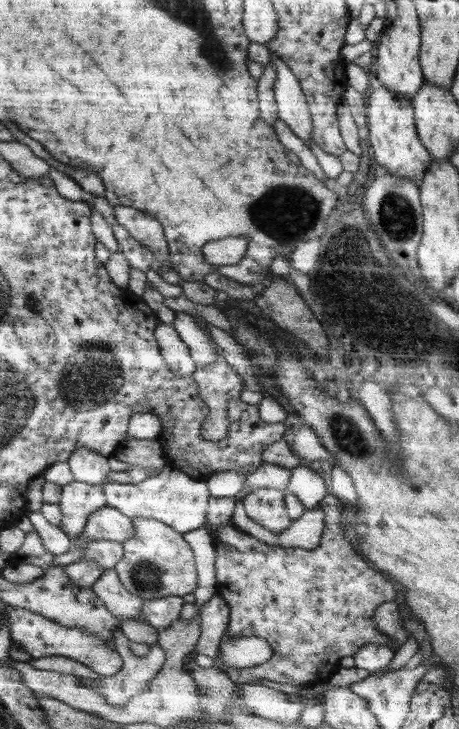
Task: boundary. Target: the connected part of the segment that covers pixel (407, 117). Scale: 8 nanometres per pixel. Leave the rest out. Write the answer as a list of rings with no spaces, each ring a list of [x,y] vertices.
[[[383,86],[370,89],[366,99],[369,130],[367,142],[370,147],[374,148],[376,162],[384,166],[387,173],[413,180],[419,188],[432,158],[416,134],[411,98],[393,93]]]

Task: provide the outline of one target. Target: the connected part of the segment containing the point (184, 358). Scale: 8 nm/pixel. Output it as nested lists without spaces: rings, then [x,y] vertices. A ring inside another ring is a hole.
[[[160,322],[155,330],[159,352],[168,368],[179,377],[191,375],[196,366],[186,343],[179,337],[172,324]]]

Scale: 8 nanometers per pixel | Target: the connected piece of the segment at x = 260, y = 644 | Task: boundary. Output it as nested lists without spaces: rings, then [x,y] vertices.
[[[224,633],[223,641],[219,646],[219,658],[225,666],[235,668],[254,668],[264,664],[273,653],[272,648],[264,638],[246,636],[230,640]]]

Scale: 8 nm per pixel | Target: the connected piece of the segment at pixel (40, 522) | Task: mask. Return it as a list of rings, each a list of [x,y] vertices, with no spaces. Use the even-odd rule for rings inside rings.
[[[30,512],[27,517],[48,552],[51,552],[54,557],[69,552],[71,538],[58,525],[48,522],[41,512]]]

